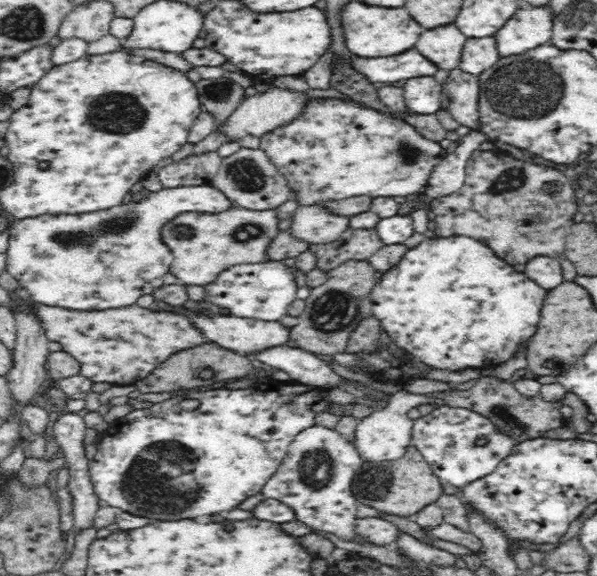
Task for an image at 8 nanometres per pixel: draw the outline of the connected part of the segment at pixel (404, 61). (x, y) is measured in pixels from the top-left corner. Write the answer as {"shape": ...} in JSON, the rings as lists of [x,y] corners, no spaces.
{"shape":[[[408,50],[406,54],[400,54],[396,58],[354,58],[352,56],[352,68],[360,70],[370,82],[398,82],[408,80],[416,76],[433,76],[438,72],[438,66],[430,60],[426,60],[418,50]]]}

